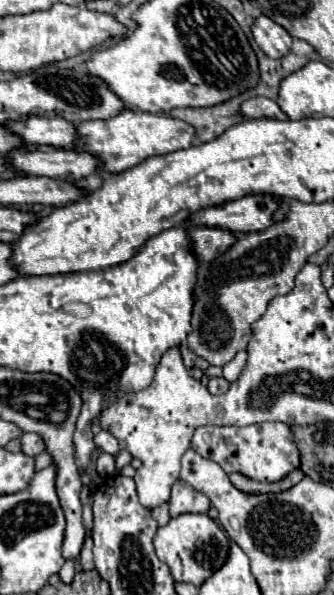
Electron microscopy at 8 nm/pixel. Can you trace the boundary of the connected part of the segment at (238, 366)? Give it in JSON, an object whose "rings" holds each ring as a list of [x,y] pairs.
{"rings":[[[246,351],[236,353],[236,357],[234,357],[230,363],[224,365],[224,379],[226,379],[228,383],[234,383],[234,381],[240,377],[240,373],[244,371],[246,361],[248,361],[248,353],[246,353]]]}

